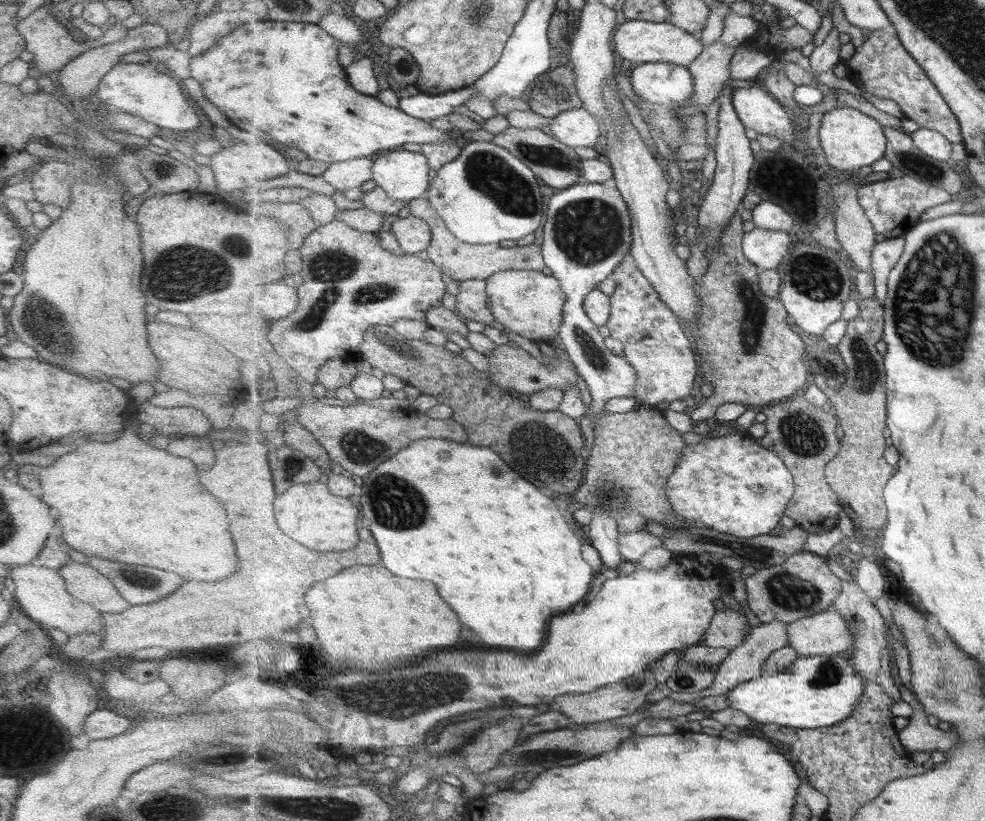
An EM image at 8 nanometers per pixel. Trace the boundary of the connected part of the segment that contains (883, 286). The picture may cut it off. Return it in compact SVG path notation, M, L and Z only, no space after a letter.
M885 242L877 244L872 254L873 278L875 278L875 297L882 303L887 298L889 275L901 256L905 244L902 242Z

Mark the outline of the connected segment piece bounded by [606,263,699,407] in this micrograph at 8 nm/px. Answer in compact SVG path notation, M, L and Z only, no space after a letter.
M620 264L613 272L612 277L617 281L617 290L610 296L612 311L606 326L613 338L624 344L624 357L633 363L640 374L635 397L639 403L647 403L656 407L660 402L673 402L683 396L689 396L695 384L695 378L699 374L697 366L697 354L693 350L695 342L684 330L676 314L667 308L667 305L659 298L653 285L639 268L630 268Z

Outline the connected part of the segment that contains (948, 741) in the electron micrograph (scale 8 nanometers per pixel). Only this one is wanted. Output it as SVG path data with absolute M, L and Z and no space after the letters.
M902 685L903 700L913 708L913 715L909 718L909 724L898 731L901 745L910 754L915 752L939 751L945 754L951 748L957 746L961 736L953 730L943 731L929 724L927 713L921 710L921 703L916 699L909 685Z

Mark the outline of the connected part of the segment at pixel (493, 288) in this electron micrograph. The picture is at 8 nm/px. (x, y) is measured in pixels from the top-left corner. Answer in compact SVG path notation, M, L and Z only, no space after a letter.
M511 269L496 272L487 280L495 321L504 325L507 331L510 330L531 341L558 341L561 327L564 326L564 306L569 297L557 279L548 271Z

